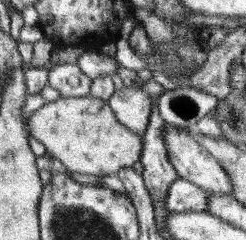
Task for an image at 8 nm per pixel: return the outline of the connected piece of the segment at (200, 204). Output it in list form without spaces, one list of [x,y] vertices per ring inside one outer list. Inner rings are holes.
[[[182,177],[174,180],[168,188],[166,209],[172,212],[204,212],[208,211],[209,192]]]

